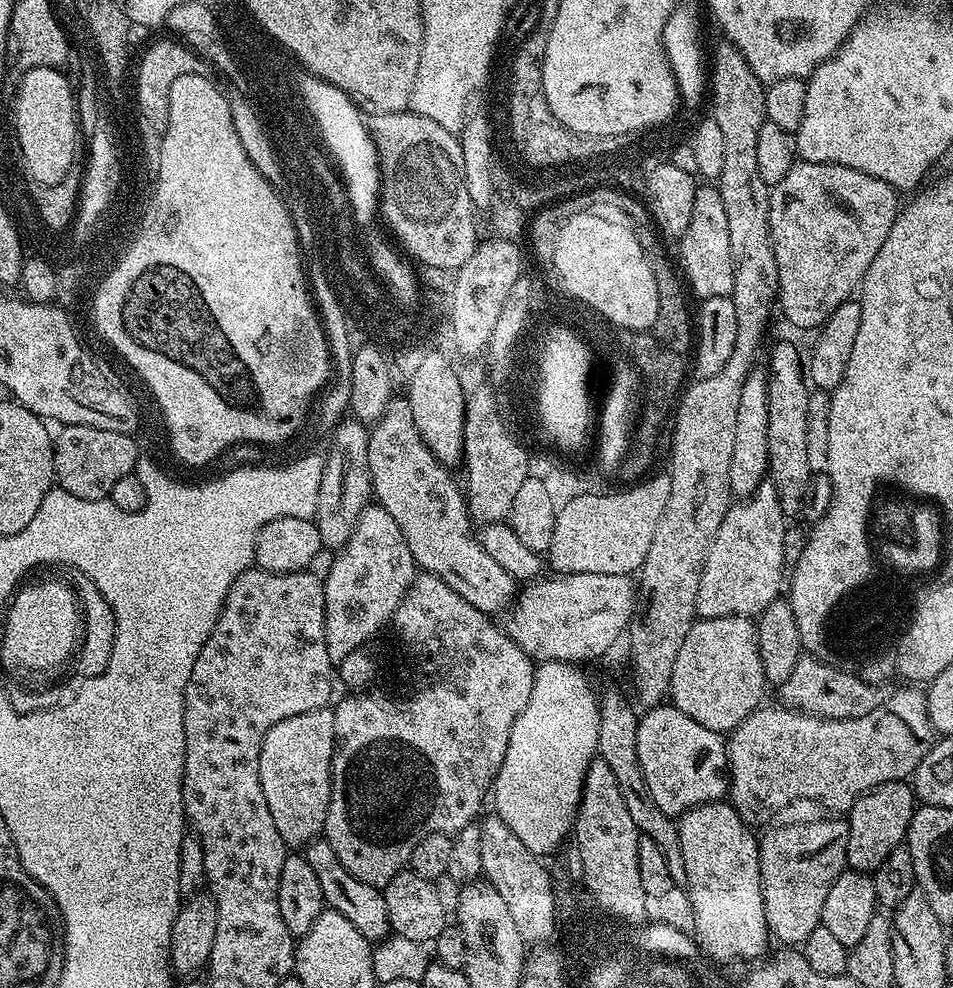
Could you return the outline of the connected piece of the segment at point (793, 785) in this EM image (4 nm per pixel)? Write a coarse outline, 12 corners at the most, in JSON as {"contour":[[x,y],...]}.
{"contour":[[919,687],[862,718],[755,708],[727,737],[749,826],[844,814],[934,743]]}

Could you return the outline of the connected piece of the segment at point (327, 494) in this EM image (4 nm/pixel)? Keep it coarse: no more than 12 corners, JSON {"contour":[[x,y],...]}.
{"contour":[[342,419],[331,433],[314,517],[339,550],[373,499],[369,429]]}

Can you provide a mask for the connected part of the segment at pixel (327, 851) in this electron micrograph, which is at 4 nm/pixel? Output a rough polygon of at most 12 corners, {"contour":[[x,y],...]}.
{"contour":[[328,839],[302,855],[325,905],[379,942],[390,929],[383,891],[354,878]]}

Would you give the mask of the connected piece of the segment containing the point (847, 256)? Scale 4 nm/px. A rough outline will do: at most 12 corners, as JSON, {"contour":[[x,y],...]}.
{"contour":[[793,163],[770,192],[778,308],[819,329],[859,289],[897,189]]}

